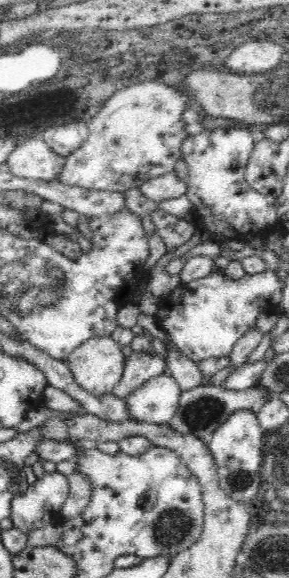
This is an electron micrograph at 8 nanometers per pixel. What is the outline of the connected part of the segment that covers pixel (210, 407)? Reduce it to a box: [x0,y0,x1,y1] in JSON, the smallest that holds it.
[168,385,271,445]

